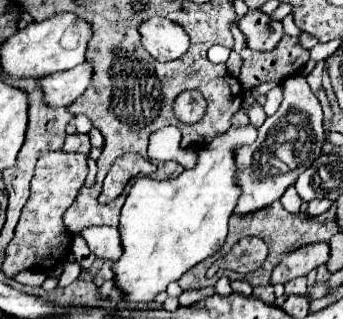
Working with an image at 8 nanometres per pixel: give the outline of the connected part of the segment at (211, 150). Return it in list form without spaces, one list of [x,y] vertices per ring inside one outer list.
[[[252,125],[238,127],[238,129],[232,127],[232,129],[228,129],[226,135],[218,135],[210,145],[206,145],[204,149],[198,151],[198,165],[194,169],[188,169],[180,177],[168,179],[168,181],[152,181],[148,177],[142,177],[132,185],[132,189],[126,197],[126,203],[122,207],[120,225],[118,225],[122,255],[118,261],[112,263],[114,283],[122,291],[126,301],[130,301],[130,303],[154,301],[154,297],[158,293],[166,291],[166,287],[172,281],[178,281],[194,265],[198,265],[200,261],[204,261],[220,251],[220,247],[224,245],[224,239],[226,239],[228,219],[240,197],[240,189],[234,183],[236,165],[234,165],[232,147],[254,143],[256,135],[258,135],[258,129]]]

